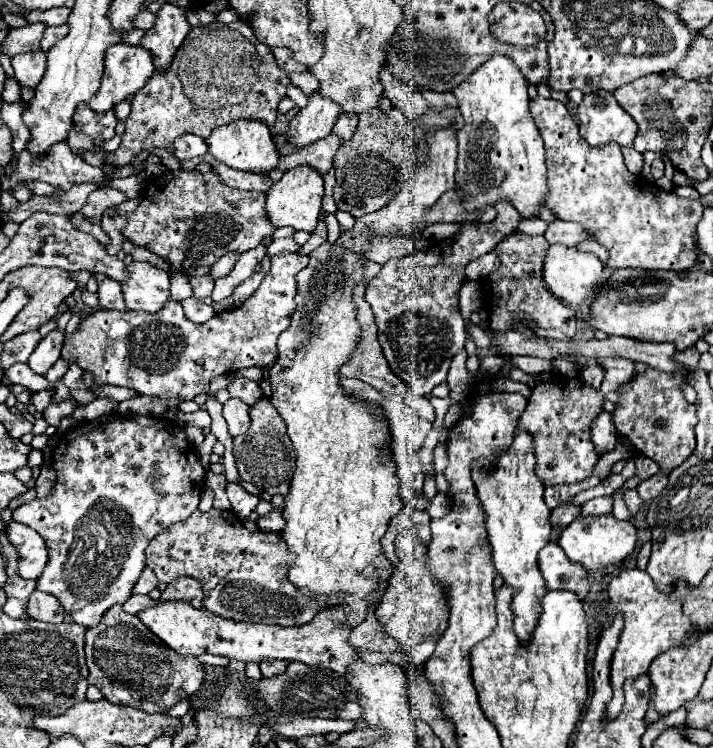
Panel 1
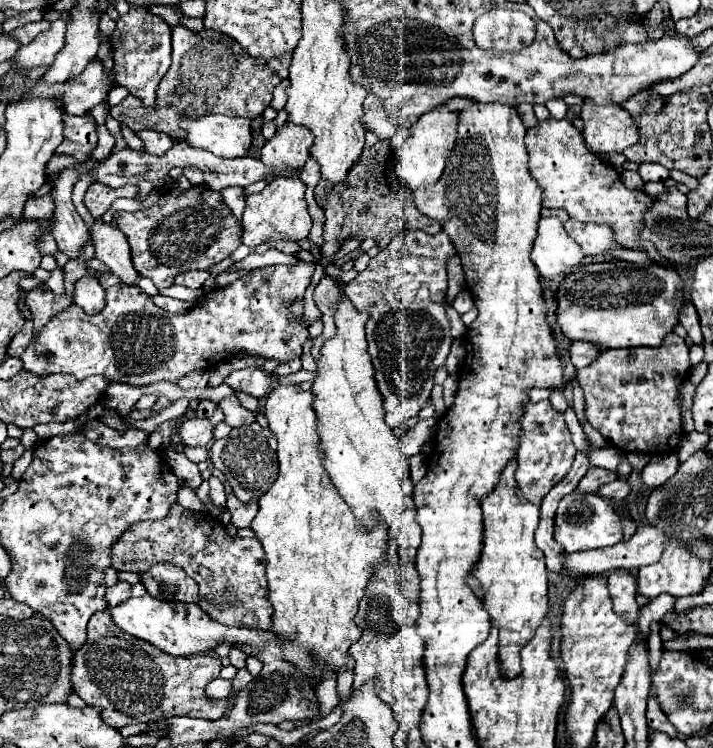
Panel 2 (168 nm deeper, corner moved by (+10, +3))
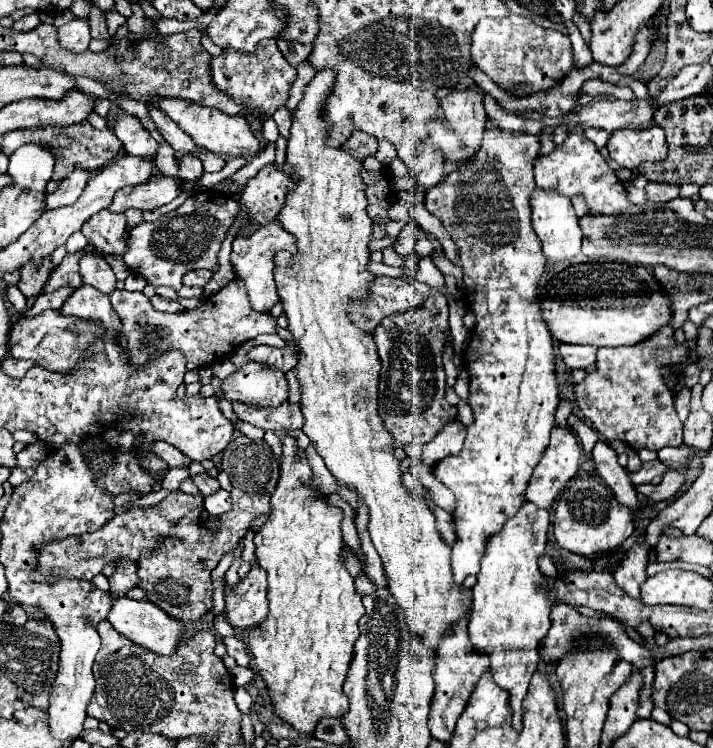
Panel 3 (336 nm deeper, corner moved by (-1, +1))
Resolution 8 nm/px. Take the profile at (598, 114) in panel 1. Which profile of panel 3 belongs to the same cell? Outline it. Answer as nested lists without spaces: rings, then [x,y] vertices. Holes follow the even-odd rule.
[[[649,127],[641,131],[613,131],[613,137],[606,147],[614,161],[631,171],[643,161],[663,163],[663,159],[667,159],[667,141],[661,127]]]

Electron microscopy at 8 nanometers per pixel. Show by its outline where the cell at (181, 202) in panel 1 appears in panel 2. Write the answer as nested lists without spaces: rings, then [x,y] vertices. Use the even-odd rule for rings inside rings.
[[[164,189],[160,201],[150,209],[140,211],[120,211],[114,213],[118,229],[128,237],[132,249],[132,261],[142,277],[152,279],[158,289],[170,287],[176,275],[190,269],[210,269],[212,265],[234,253],[240,243],[240,233],[244,231],[240,221],[232,215],[230,207],[222,201],[216,191],[210,189]]]

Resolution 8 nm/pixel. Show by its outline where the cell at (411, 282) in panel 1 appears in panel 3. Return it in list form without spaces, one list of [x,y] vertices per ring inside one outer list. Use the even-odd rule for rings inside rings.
[[[433,289],[423,307],[405,315],[385,317],[373,333],[381,357],[377,405],[383,427],[387,427],[395,443],[429,443],[445,425],[457,421],[457,405],[449,405],[445,399],[441,363],[445,331],[449,329],[447,317],[447,297]]]

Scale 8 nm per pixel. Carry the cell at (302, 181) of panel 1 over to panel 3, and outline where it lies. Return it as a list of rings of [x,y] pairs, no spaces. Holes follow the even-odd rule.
[[[271,221],[265,227],[261,227],[259,231],[251,233],[251,235],[239,235],[233,241],[233,251],[231,251],[231,265],[233,265],[233,273],[237,279],[241,279],[247,287],[247,295],[251,301],[251,307],[255,311],[271,311],[281,299],[277,293],[277,283],[275,281],[275,253],[279,249],[287,249],[291,253],[297,251],[295,247],[295,239],[283,231],[283,227],[279,225],[279,221]]]

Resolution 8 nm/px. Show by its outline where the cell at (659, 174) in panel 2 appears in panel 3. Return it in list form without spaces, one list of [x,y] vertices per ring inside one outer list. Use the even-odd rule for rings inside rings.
[[[647,183],[645,193],[647,193],[647,199],[653,203],[667,203],[679,195],[679,187],[667,185],[667,183]]]

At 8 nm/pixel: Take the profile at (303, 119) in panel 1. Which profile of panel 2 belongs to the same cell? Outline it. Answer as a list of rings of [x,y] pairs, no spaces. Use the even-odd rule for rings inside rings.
[[[284,123],[280,129],[276,129],[274,137],[266,141],[262,147],[262,161],[268,167],[276,169],[294,169],[302,167],[308,159],[308,149],[312,147],[312,133],[304,129],[302,125]]]

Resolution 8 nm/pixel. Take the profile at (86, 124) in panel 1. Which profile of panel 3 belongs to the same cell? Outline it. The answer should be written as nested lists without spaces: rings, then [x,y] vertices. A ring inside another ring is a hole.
[[[87,121],[75,123],[71,127],[39,127],[39,129],[25,129],[25,131],[11,131],[11,135],[3,137],[1,143],[1,151],[11,155],[19,145],[23,143],[41,143],[43,147],[51,149],[55,155],[55,171],[53,171],[53,181],[61,181],[65,179],[65,175],[69,175],[73,169],[85,169],[85,171],[99,171],[103,165],[111,163],[111,159],[121,151],[121,143],[119,139],[109,129],[97,131],[93,129]]]

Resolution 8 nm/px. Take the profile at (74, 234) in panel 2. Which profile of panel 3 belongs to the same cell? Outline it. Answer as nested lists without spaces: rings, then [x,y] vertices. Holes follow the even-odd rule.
[[[87,253],[79,261],[79,267],[81,267],[81,277],[83,277],[85,285],[91,285],[105,295],[111,295],[111,291],[115,291],[117,279],[115,279],[111,267],[105,263],[103,255]]]

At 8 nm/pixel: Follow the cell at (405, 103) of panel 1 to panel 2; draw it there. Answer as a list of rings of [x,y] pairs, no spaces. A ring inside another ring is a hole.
[[[368,93],[368,97],[364,99],[364,113],[366,129],[376,131],[380,139],[390,139],[392,135],[396,135],[396,123],[390,121],[390,113],[374,93]]]

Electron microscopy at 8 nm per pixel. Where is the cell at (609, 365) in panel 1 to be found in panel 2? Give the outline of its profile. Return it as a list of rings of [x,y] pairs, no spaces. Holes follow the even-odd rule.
[[[574,341],[574,343],[570,345],[570,357],[572,357],[572,363],[574,363],[576,369],[582,369],[582,367],[592,365],[592,361],[596,361],[598,355],[600,355],[600,351],[598,351],[596,345],[592,345],[592,343]]]

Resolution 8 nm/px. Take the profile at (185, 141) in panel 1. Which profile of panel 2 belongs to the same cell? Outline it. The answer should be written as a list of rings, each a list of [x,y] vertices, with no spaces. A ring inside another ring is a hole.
[[[142,131],[138,133],[138,137],[144,141],[144,147],[148,153],[152,155],[164,155],[172,145],[174,139],[168,137],[166,133],[156,133],[156,131]]]

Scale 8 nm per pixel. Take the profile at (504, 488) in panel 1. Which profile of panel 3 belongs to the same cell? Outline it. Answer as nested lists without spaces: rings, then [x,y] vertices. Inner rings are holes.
[[[523,503],[517,515],[489,539],[487,555],[477,573],[477,583],[471,589],[471,619],[467,625],[469,641],[477,647],[475,651],[483,651],[491,657],[489,671],[493,681],[509,693],[513,713],[511,723],[515,731],[521,729],[521,701],[527,695],[529,681],[539,665],[539,641],[551,627],[551,603],[541,587],[543,573],[537,565],[537,557],[547,545],[547,527],[549,513],[533,503]]]

